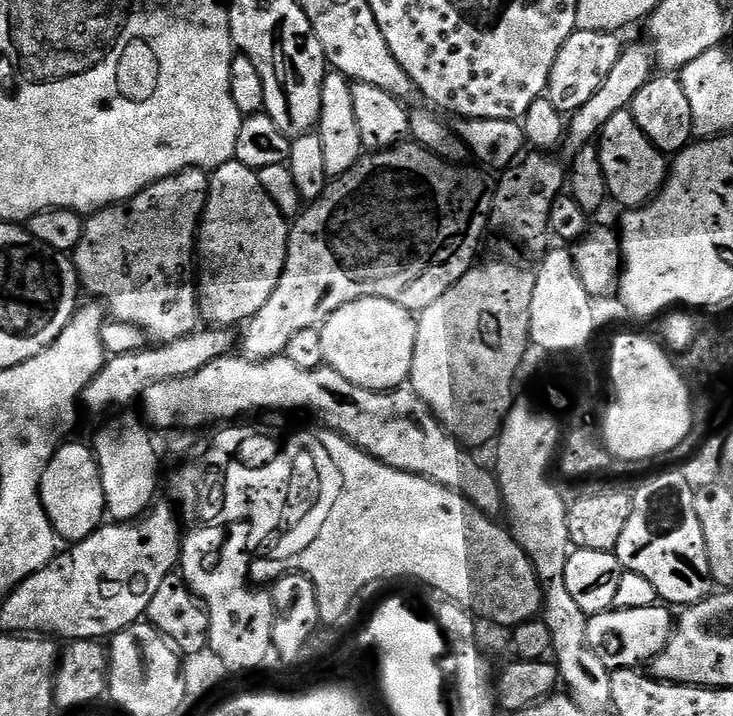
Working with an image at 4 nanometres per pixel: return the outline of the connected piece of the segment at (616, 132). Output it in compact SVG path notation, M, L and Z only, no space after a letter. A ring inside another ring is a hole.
M631 111L614 114L614 118L606 122L606 126L600 130L598 147L608 196L620 204L625 204L625 209L640 208L664 187L670 171L669 161L665 153L659 152L654 142L650 142L650 138L642 134L638 122L634 122Z

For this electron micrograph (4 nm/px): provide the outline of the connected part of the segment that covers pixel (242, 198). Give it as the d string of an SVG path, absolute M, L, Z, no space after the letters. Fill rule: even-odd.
M236 159L226 161L211 173L208 182L208 201L200 220L198 233L198 303L201 317L212 326L234 326L247 322L274 294L278 278L288 253L289 221L274 206L274 202L262 190L259 171L242 166Z

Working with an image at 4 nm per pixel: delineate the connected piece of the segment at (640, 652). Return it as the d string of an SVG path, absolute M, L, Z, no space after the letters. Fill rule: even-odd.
M651 604L645 608L617 608L615 606L606 612L598 612L588 617L588 645L602 658L602 662L608 669L614 668L636 668L647 665L653 657L664 648L666 642L672 637L674 627L673 613L668 613L667 607Z

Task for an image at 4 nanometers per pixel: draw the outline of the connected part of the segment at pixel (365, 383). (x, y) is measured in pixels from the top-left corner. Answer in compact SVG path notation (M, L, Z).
M367 296L354 302L346 302L346 306L334 310L334 314L330 314L330 318L326 318L326 322L319 325L324 363L342 374L342 378L354 382L354 386L362 386L366 390L386 392L401 387L412 375L416 322L417 317L413 313L398 306L398 302L390 302L386 298Z

